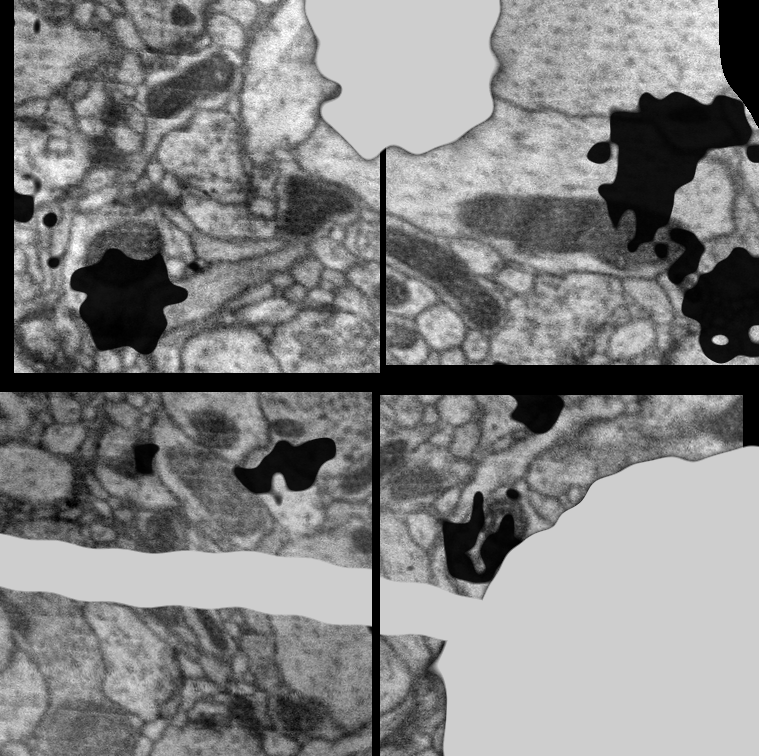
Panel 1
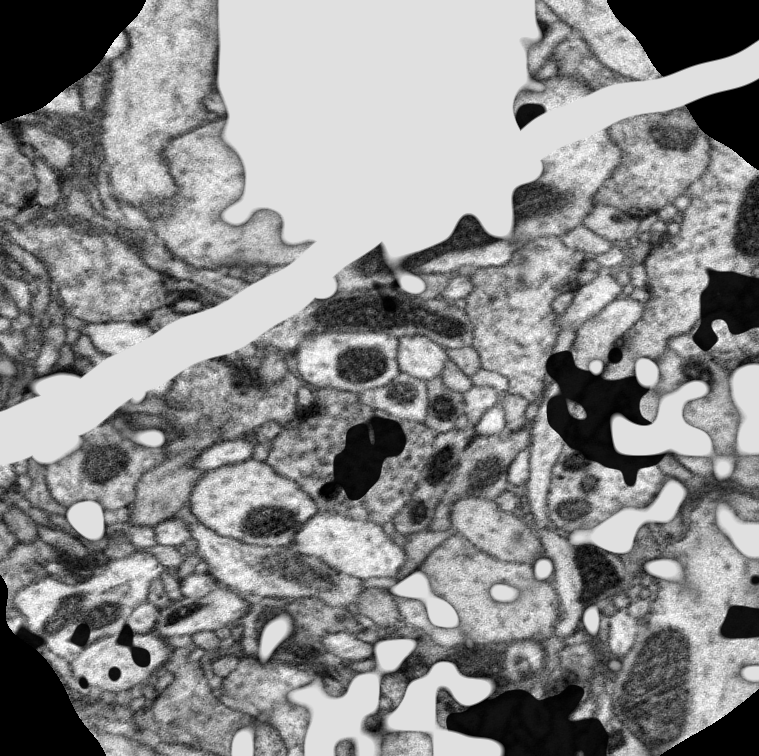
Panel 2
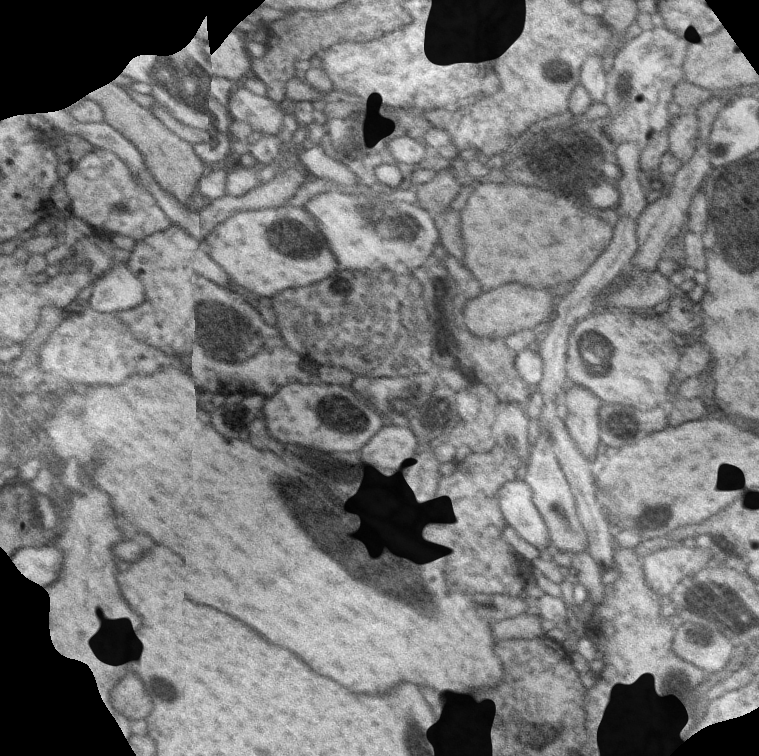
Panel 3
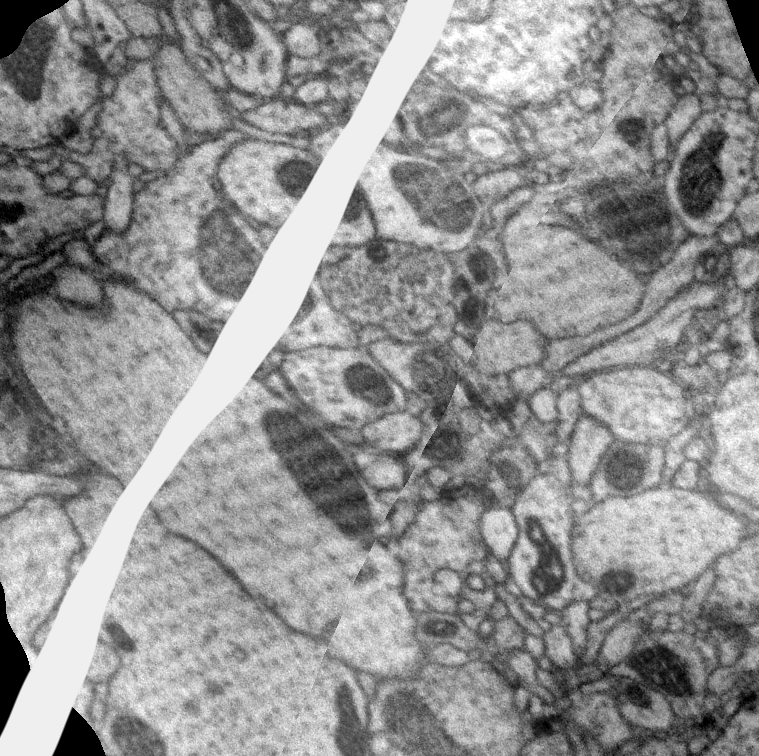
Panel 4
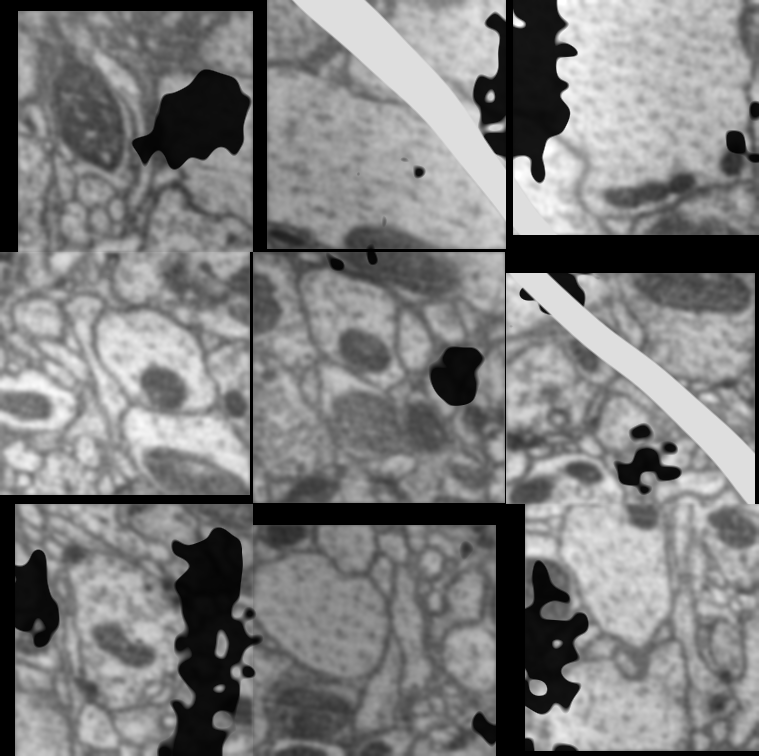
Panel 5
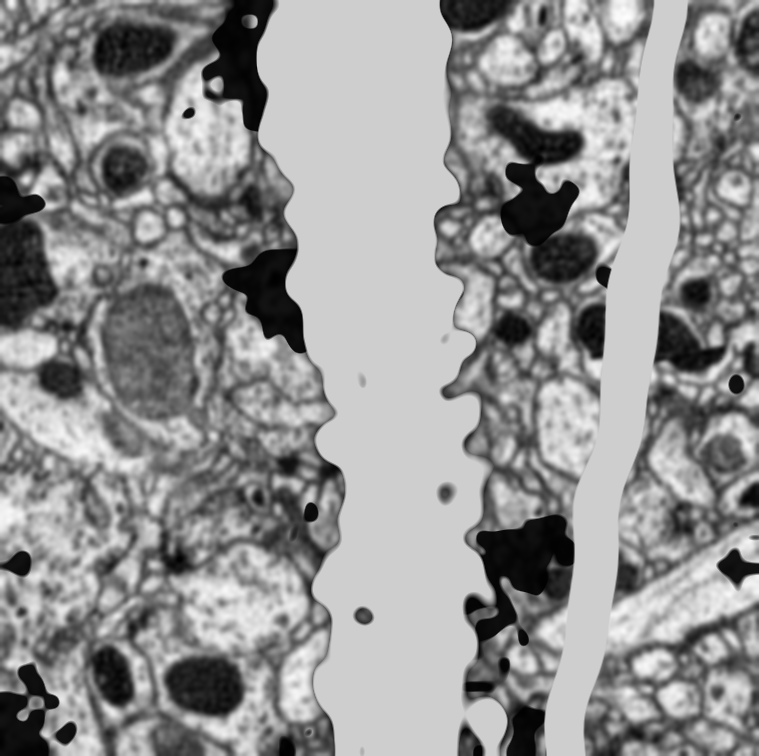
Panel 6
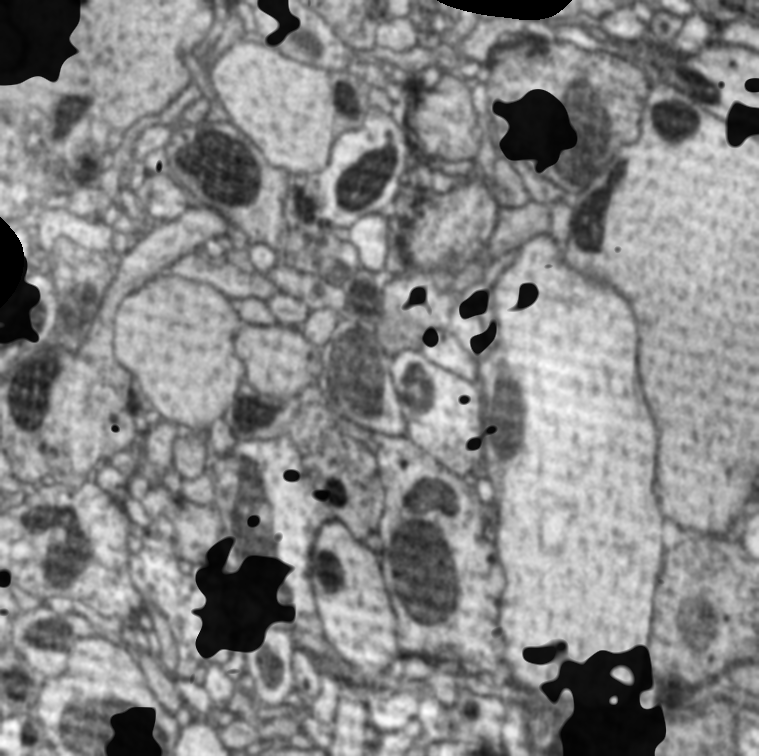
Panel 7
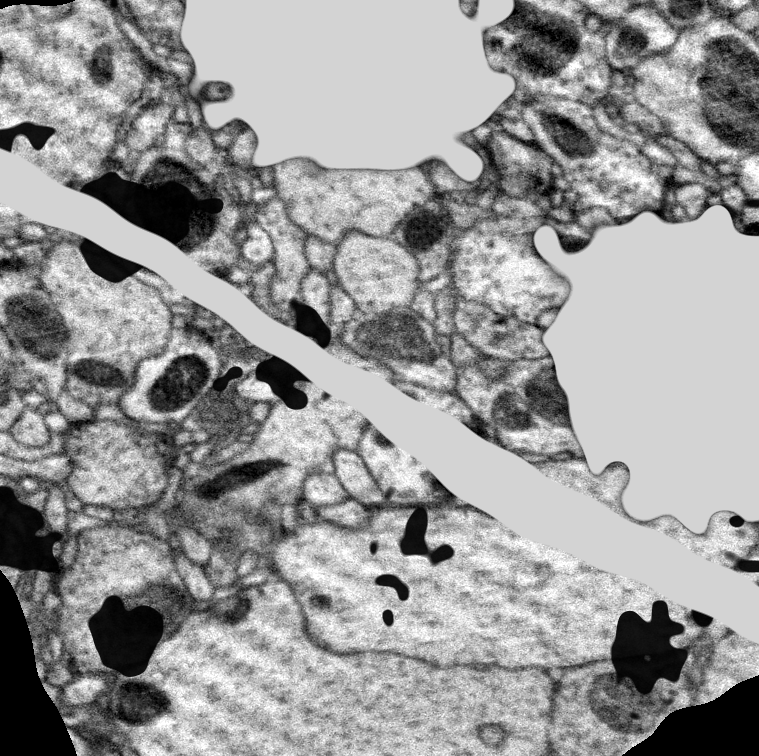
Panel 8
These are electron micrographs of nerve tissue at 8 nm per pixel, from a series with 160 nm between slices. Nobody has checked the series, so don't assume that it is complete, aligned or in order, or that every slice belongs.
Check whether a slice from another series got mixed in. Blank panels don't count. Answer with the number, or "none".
6

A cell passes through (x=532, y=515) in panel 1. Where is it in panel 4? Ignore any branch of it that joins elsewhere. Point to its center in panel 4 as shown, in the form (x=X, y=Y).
(x=642, y=406)

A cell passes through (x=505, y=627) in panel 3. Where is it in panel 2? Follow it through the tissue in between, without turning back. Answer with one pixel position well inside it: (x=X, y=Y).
(x=611, y=223)

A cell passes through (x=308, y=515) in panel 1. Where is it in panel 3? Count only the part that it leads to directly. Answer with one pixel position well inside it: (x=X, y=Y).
(x=362, y=233)

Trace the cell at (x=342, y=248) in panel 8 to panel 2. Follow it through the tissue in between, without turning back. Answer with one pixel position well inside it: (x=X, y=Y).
(x=488, y=526)

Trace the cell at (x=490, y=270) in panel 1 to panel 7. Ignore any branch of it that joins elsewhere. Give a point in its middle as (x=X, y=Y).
(x=465, y=323)

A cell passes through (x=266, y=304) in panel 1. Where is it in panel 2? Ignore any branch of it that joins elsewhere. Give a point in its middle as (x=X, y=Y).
(x=220, y=454)

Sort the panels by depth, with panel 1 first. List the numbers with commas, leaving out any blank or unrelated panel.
1, 2, 3, 4, 5, 7, 8

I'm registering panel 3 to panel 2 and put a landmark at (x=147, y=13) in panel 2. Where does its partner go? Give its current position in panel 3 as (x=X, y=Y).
(x=55, y=611)

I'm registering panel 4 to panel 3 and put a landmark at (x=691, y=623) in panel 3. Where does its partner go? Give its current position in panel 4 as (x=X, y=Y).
(x=649, y=688)

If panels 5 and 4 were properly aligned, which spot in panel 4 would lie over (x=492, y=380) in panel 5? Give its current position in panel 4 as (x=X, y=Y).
(x=432, y=526)

